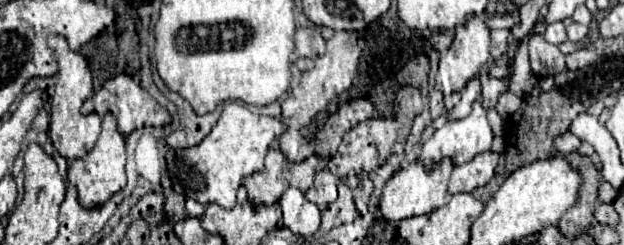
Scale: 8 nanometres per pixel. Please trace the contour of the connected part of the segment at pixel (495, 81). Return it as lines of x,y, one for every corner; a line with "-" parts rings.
485,66
481,70
481,96
483,96
483,106
485,108
493,108
497,104
497,96
507,92
509,88
509,80
507,78
495,78
489,74
489,66

